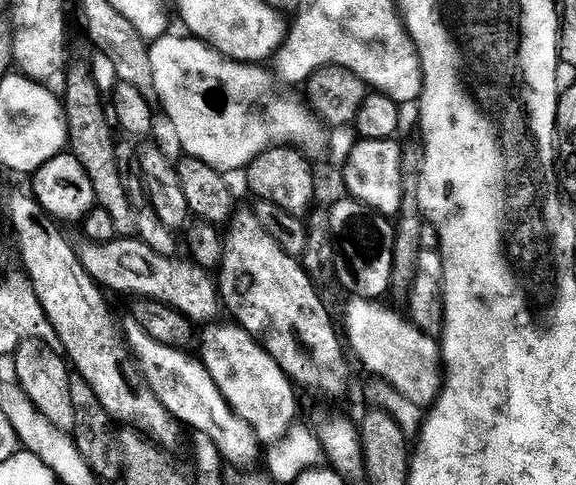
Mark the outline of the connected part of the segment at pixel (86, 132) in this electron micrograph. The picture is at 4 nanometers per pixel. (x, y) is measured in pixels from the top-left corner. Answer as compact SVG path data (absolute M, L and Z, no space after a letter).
M72 64L66 70L67 94L62 94L61 104L67 114L67 140L70 152L81 163L95 192L97 205L104 208L112 219L112 225L119 237L130 237L136 232L136 210L131 209L123 177L119 174L119 161L115 158L115 141L111 138L111 125L103 114L100 89L95 85L90 68L86 64Z

